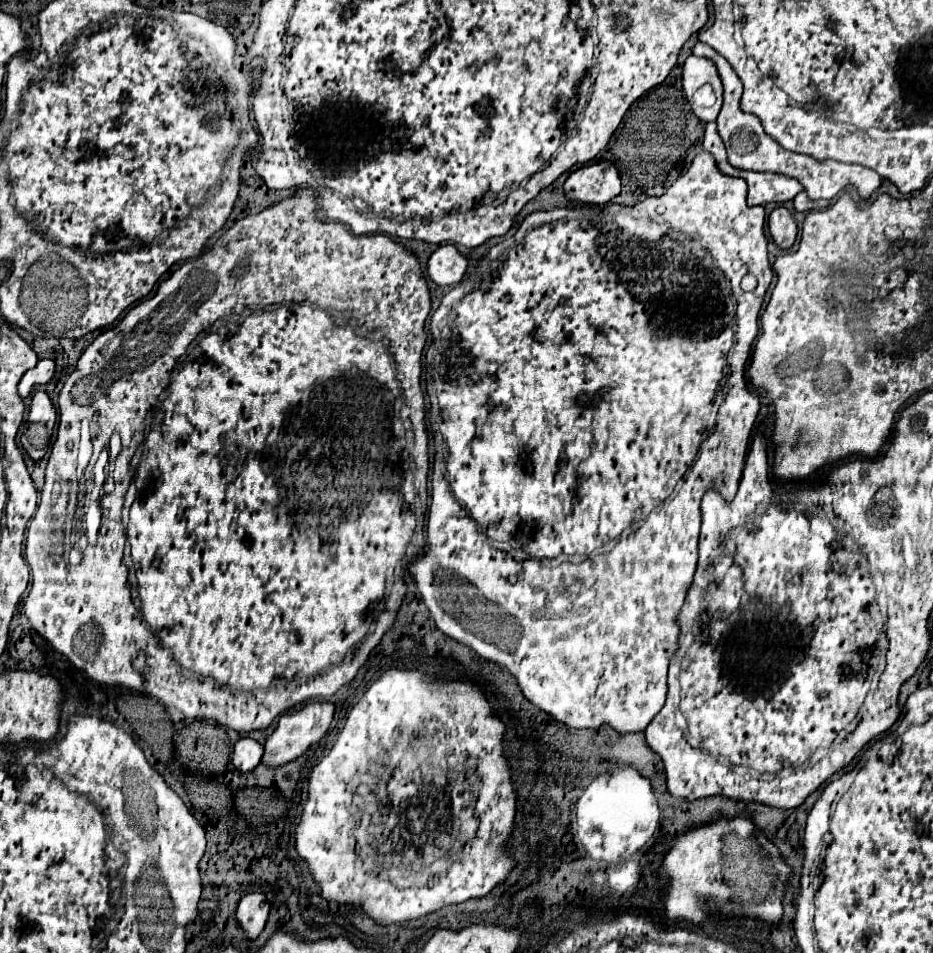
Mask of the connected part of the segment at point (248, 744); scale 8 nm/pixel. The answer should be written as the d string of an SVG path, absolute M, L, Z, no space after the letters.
M249 736L241 738L233 748L233 766L241 772L255 770L261 764L261 758L263 758L263 746Z

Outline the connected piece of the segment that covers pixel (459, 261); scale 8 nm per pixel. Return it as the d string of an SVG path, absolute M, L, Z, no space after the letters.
M445 244L431 254L427 262L427 274L435 284L451 286L461 282L461 278L465 276L467 264L469 264L467 258L453 244Z

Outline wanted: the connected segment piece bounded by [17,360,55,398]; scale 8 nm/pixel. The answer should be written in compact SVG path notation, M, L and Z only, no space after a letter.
M39 360L35 368L27 370L17 386L17 392L21 398L27 398L33 388L41 386L41 384L47 384L51 378L53 378L53 372L55 372L55 362L53 360Z

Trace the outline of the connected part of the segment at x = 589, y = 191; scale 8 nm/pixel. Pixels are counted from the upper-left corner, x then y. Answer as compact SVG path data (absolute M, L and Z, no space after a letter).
M599 162L573 170L563 192L567 200L583 204L607 204L621 192L621 178L613 164Z

